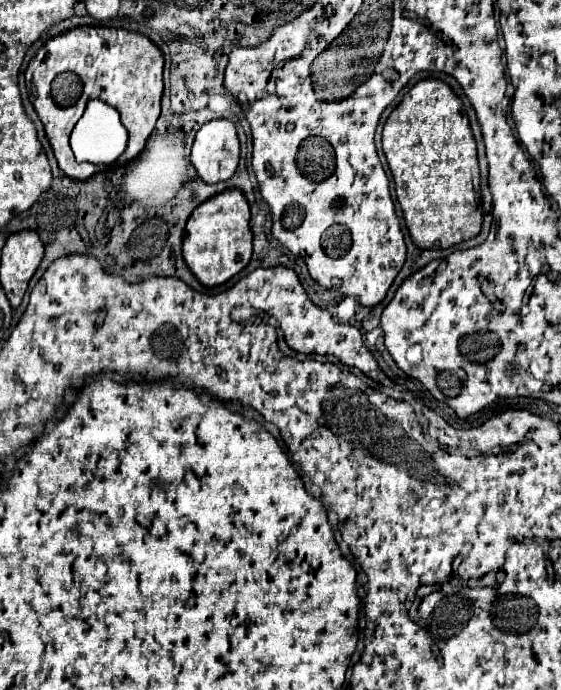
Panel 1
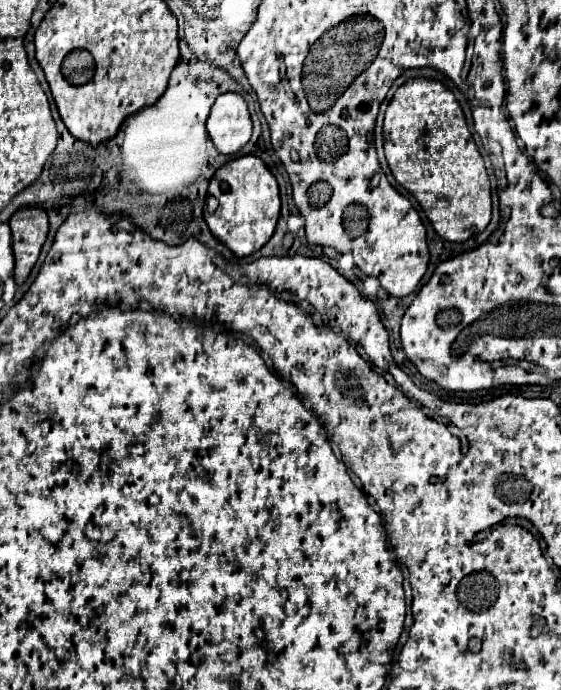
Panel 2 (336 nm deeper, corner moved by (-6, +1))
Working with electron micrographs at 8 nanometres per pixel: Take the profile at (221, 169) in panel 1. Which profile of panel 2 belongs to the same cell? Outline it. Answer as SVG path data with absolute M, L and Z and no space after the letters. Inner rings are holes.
M224 92L212 104L206 130L222 154L236 154L252 136L252 120L244 98L236 92Z

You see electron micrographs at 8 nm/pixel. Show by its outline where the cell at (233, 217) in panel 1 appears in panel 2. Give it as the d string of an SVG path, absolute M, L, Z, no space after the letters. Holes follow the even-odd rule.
M246 154L218 168L208 186L208 198L216 198L218 208L214 212L206 208L204 218L212 234L236 256L248 256L260 250L274 234L280 218L280 190L276 178L258 156Z

